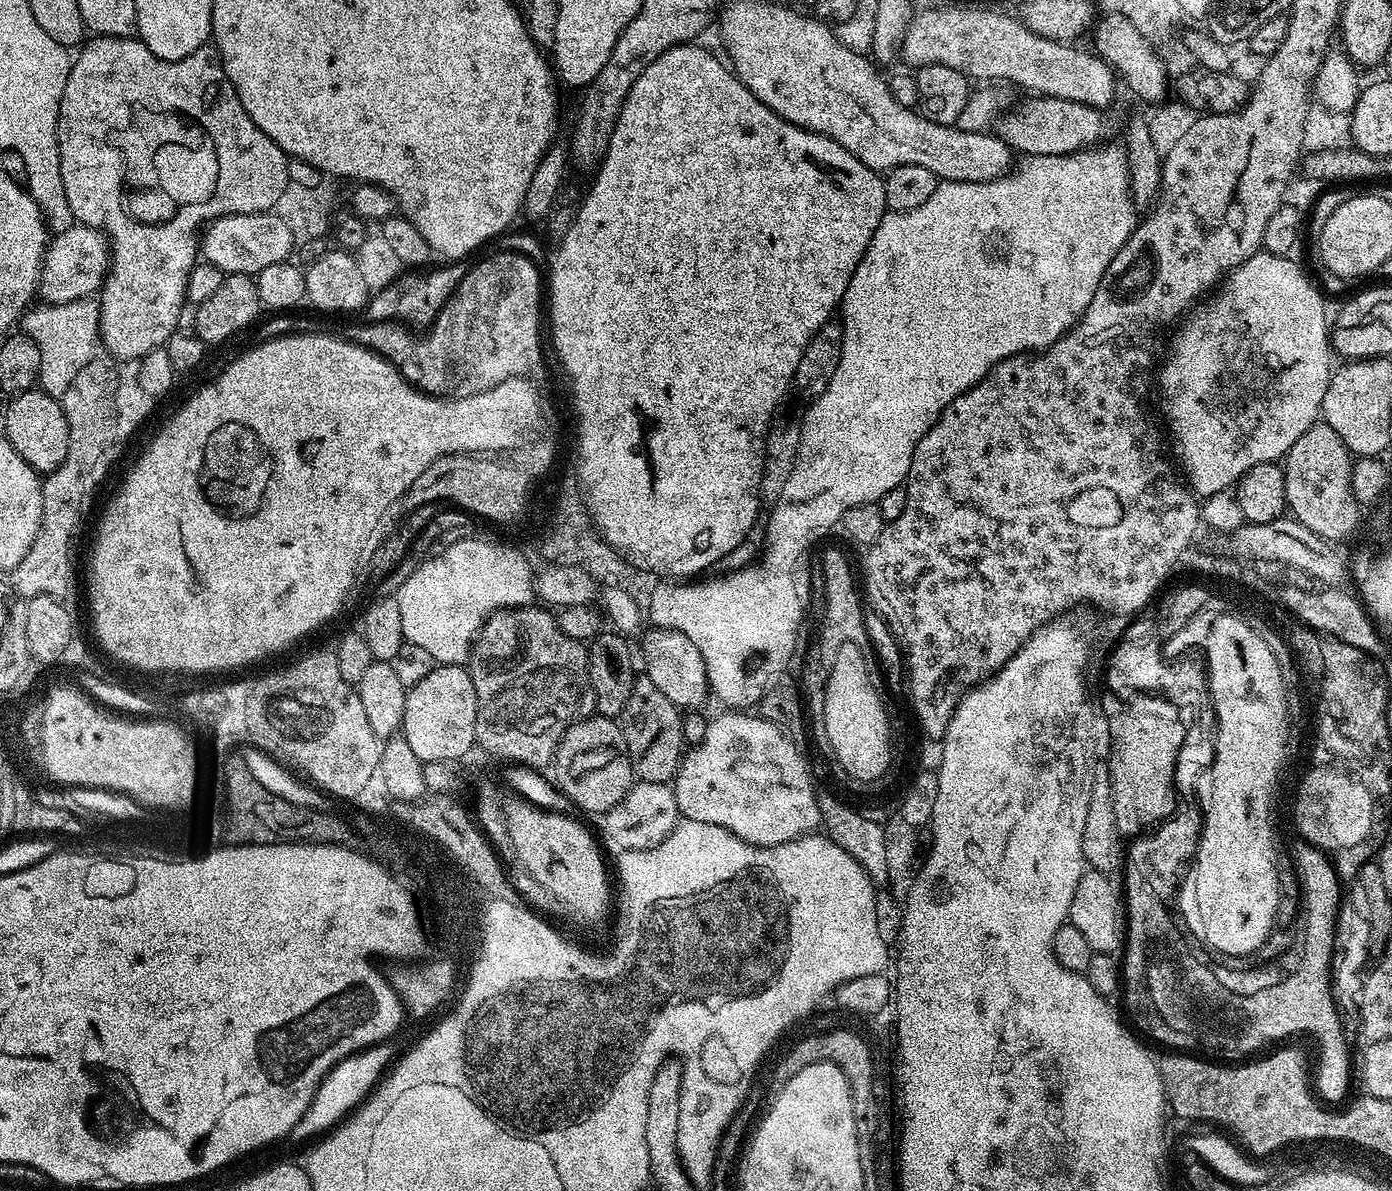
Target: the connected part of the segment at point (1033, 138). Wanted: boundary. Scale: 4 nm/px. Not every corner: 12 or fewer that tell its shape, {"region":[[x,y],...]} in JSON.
{"region":[[1033,95],[995,135],[1025,157],[1061,156],[1111,137],[1105,109]]}

